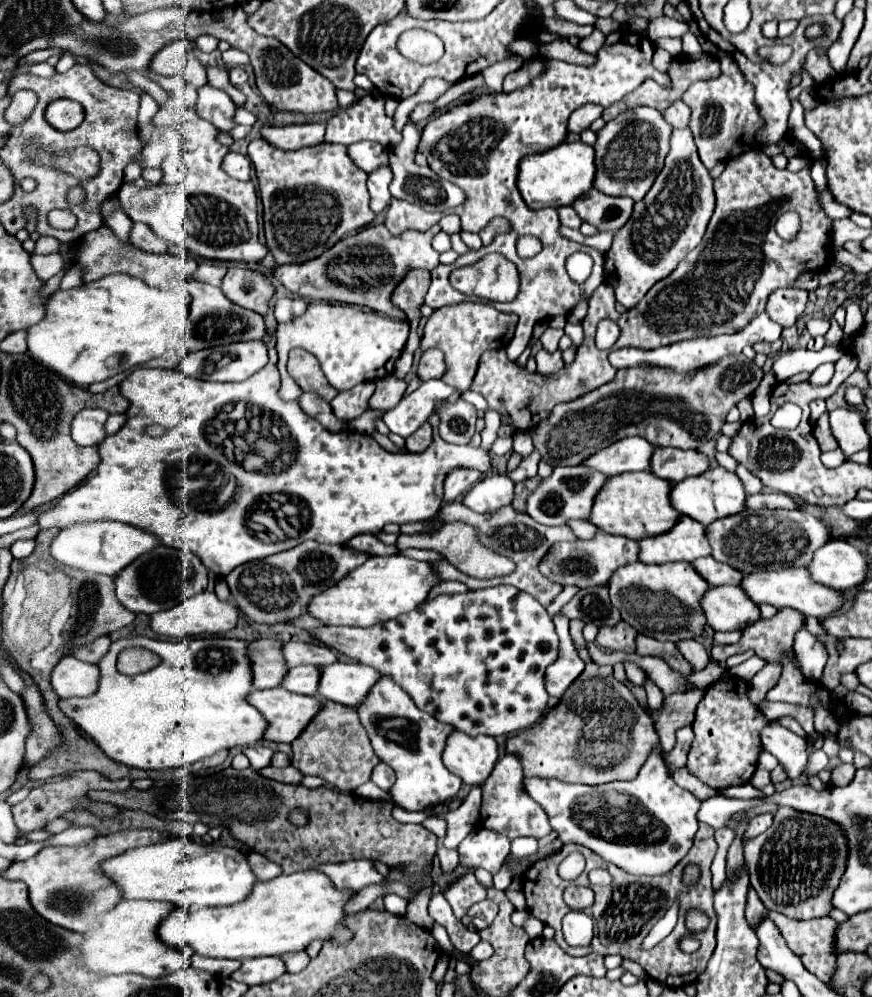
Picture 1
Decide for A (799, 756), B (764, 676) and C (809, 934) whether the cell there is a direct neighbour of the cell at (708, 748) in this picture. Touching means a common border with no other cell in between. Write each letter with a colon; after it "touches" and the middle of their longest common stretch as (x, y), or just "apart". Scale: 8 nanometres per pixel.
A: touches (759, 736)
B: touches (748, 696)
C: apart

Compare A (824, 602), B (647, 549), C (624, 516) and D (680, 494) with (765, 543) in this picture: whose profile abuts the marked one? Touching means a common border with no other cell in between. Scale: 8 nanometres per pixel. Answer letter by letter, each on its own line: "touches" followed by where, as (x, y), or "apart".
A: touches (775, 570)
B: touches (708, 540)
C: apart
D: touches (725, 517)

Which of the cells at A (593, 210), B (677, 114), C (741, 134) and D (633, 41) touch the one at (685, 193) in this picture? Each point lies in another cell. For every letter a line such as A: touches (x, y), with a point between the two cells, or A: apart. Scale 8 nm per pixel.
A: touches (627, 220)
B: touches (680, 127)
C: touches (697, 149)
D: touches (604, 266)

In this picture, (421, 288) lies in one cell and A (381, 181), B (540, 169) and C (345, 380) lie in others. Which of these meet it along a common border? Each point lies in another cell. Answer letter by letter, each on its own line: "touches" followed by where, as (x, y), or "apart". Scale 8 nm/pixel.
A: apart
B: apart
C: touches (408, 334)

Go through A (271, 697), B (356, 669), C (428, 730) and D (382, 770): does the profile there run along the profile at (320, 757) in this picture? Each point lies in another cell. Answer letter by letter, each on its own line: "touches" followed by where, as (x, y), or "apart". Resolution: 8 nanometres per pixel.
A: touches (310, 721)
B: touches (340, 703)
C: touches (367, 734)
D: touches (373, 770)

